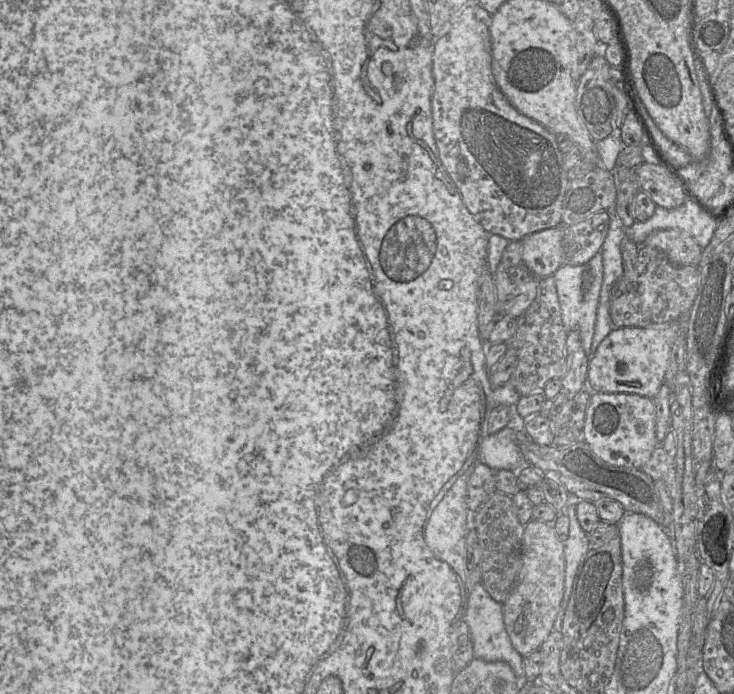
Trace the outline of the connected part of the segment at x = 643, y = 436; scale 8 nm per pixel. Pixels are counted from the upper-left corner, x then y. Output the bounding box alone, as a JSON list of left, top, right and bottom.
[583,392,660,467]

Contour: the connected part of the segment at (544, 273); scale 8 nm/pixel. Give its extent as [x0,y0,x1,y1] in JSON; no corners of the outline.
[521,225,565,278]

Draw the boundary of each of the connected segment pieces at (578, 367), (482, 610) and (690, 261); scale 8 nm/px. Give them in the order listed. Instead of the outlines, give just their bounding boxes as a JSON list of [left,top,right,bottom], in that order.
[[561,330,589,397],[464,582,523,678],[644,229,702,266]]

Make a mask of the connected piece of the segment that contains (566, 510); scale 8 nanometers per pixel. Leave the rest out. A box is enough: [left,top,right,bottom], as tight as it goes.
[553,494,590,632]

